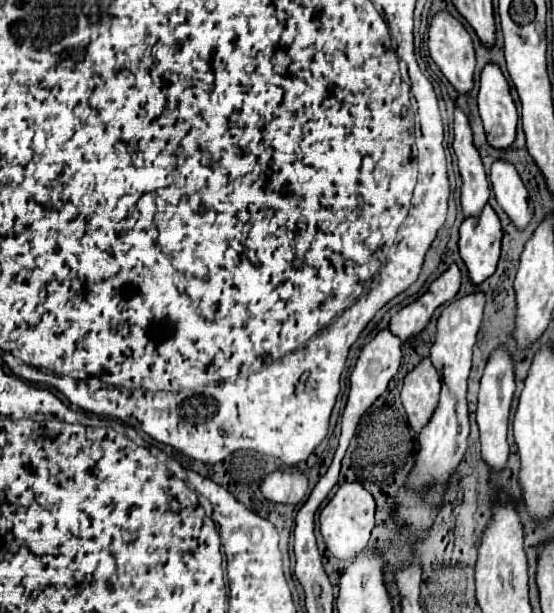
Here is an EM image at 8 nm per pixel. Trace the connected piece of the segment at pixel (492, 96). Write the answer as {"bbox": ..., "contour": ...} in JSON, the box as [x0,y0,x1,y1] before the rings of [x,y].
{"bbox":[479,64,517,150],"contour":[[[487,64],[481,72],[479,114],[485,126],[489,146],[509,150],[517,134],[517,108],[509,92],[509,84],[499,66]]]}

